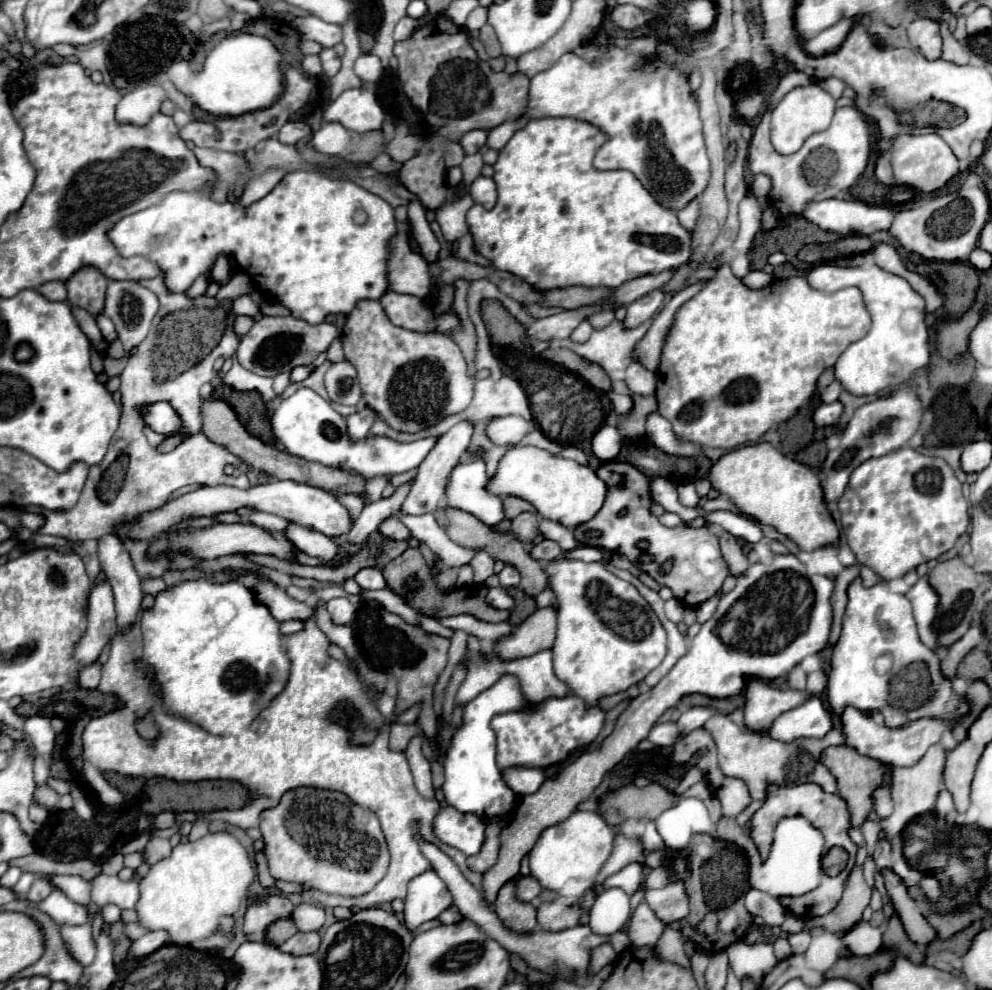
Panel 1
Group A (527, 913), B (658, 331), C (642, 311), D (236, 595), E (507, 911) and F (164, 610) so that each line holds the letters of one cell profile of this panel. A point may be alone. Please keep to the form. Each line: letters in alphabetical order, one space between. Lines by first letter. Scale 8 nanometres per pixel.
A E
B
C
D F

